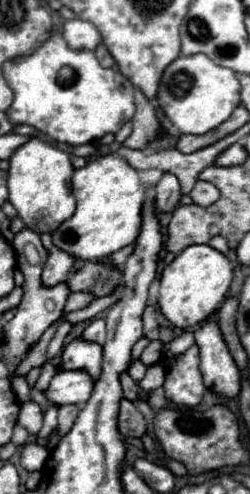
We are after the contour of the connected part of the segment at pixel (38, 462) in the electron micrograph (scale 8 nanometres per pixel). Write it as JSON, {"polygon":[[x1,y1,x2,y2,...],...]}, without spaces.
{"polygon":[[27,443,23,445,23,451,21,451,21,465,27,471,39,471,45,465,47,457,49,457,47,447,37,445,37,443]]}

